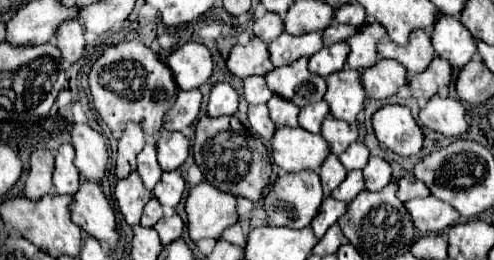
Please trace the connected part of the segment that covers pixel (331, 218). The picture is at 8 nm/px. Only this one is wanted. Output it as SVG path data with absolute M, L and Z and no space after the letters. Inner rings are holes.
M326 197L322 201L322 205L320 205L320 213L310 223L312 231L316 233L316 237L320 239L326 233L326 229L330 225L334 225L338 221L338 217L344 215L344 211L346 211L346 205L342 201L332 201L332 197Z

